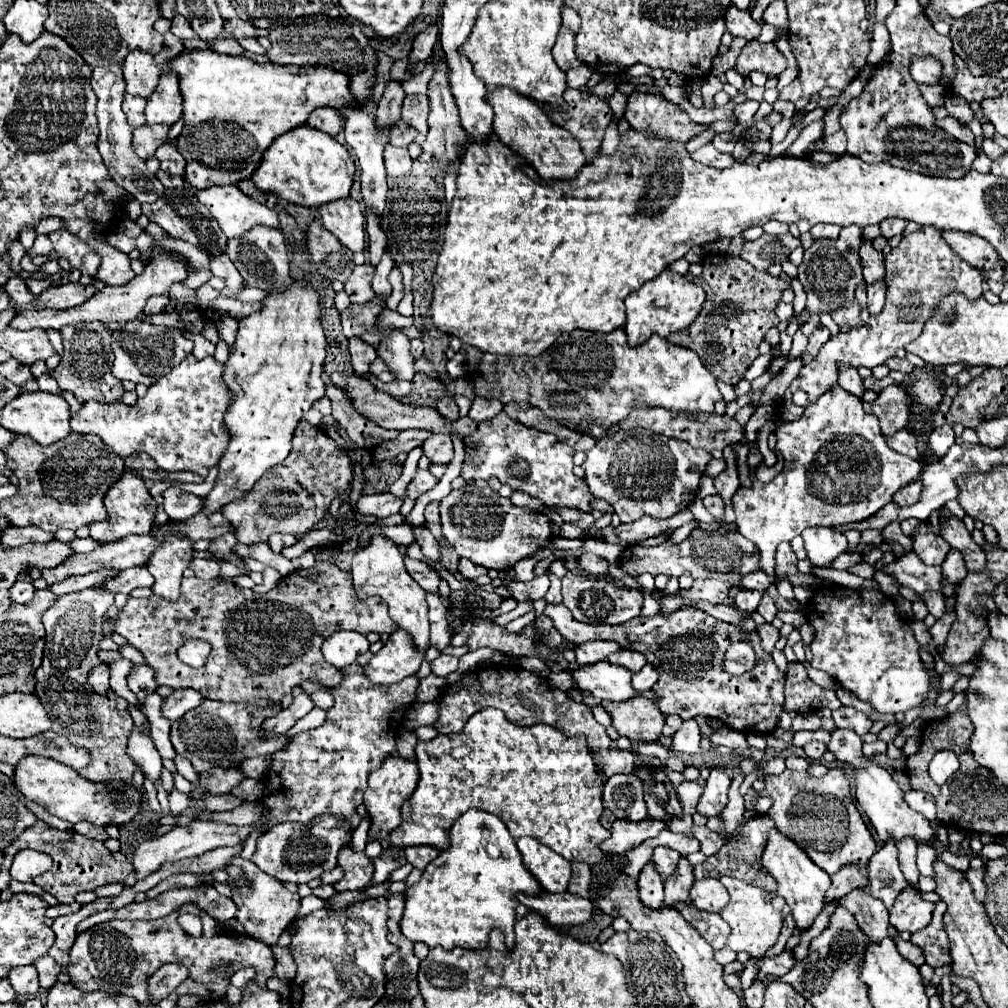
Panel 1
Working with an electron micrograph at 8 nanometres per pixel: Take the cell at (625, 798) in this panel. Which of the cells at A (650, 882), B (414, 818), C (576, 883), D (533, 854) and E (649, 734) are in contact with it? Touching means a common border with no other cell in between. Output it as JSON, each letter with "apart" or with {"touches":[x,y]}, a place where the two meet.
{"A":"apart","B":{"touches":[602,798]},"C":"apart","D":"apart","E":"apart"}

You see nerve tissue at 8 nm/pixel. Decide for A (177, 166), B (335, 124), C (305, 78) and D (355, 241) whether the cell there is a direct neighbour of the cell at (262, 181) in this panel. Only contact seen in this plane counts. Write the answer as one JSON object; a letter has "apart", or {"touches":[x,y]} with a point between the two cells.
{"A":"apart","B":{"touches":[321,131]},"C":{"touches":[271,143]},"D":{"touches":[333,201]}}

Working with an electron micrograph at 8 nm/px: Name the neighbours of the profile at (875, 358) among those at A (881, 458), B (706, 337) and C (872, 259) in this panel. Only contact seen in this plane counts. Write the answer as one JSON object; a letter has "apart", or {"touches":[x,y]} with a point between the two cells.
{"A":{"touches":[823,393]},"B":"apart","C":{"touches":[884,268]}}

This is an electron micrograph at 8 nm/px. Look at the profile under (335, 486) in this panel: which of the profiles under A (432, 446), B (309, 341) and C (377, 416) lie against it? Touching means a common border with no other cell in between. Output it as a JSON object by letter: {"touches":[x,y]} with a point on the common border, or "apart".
{"A":"apart","B":{"touches":[268,470]},"C":"apart"}

